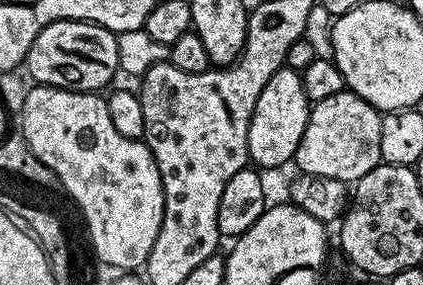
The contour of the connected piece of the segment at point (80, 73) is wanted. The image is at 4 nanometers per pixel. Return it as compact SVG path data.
M57 21L46 25L40 35L32 43L24 62L24 69L30 72L31 82L40 85L51 85L61 89L71 89L81 93L93 93L102 91L102 88L113 79L119 76L118 67L118 38L104 27L87 21Z

